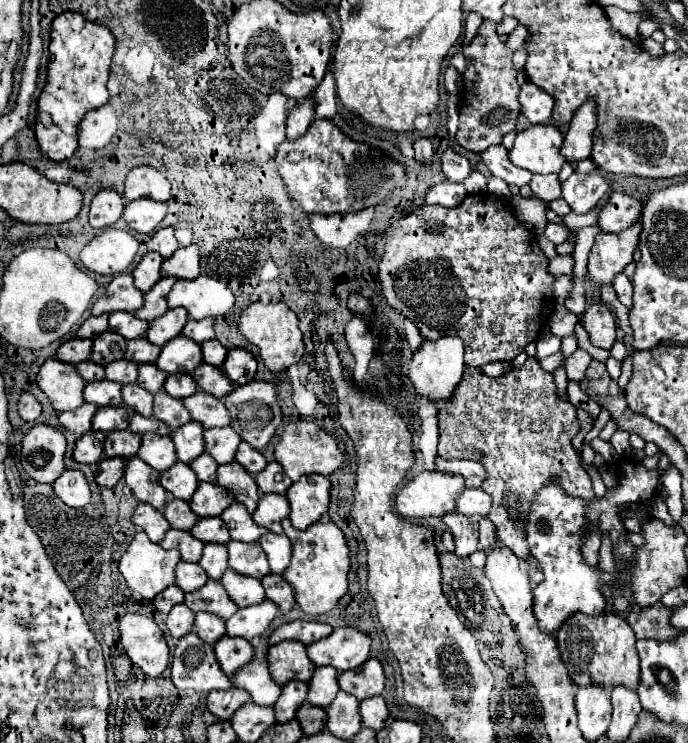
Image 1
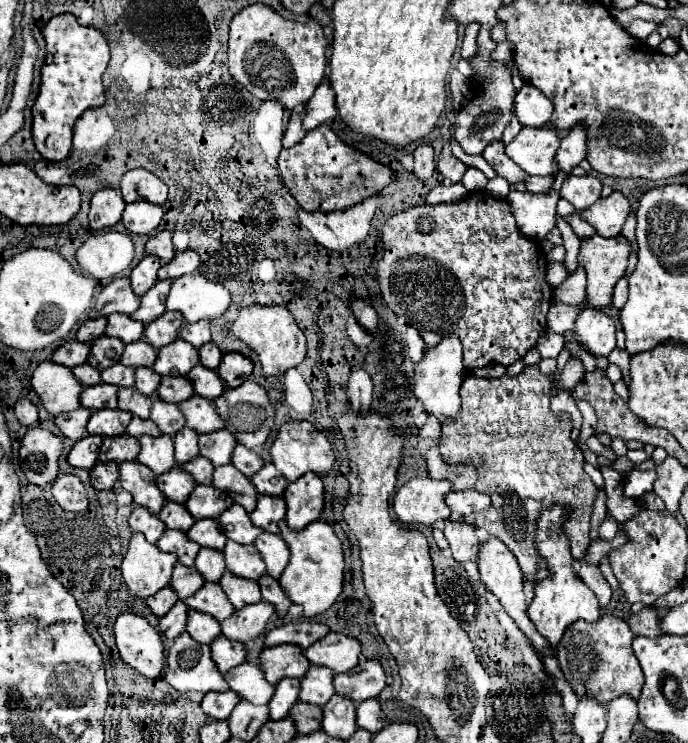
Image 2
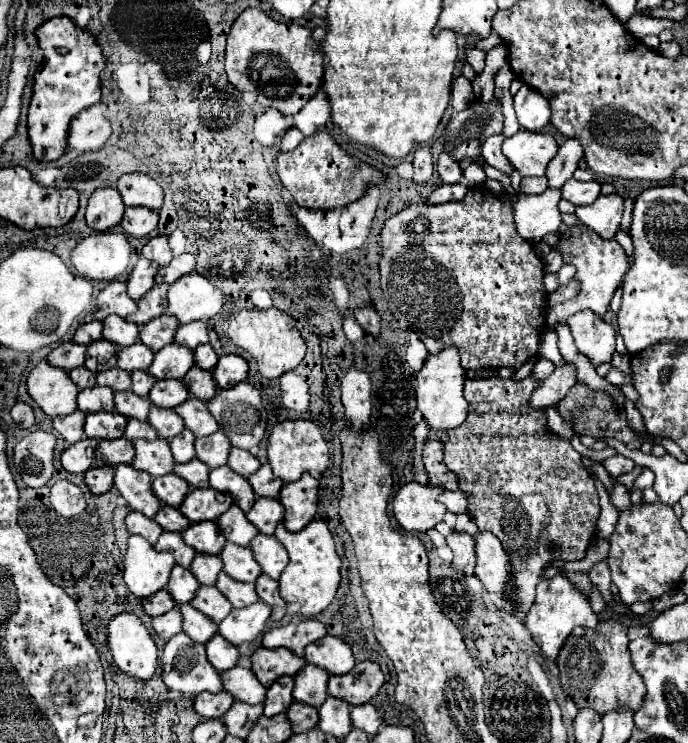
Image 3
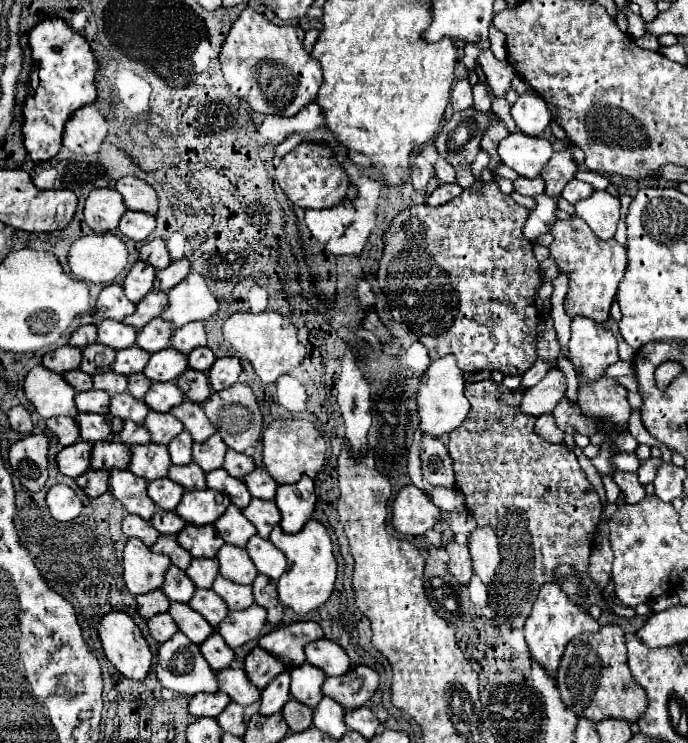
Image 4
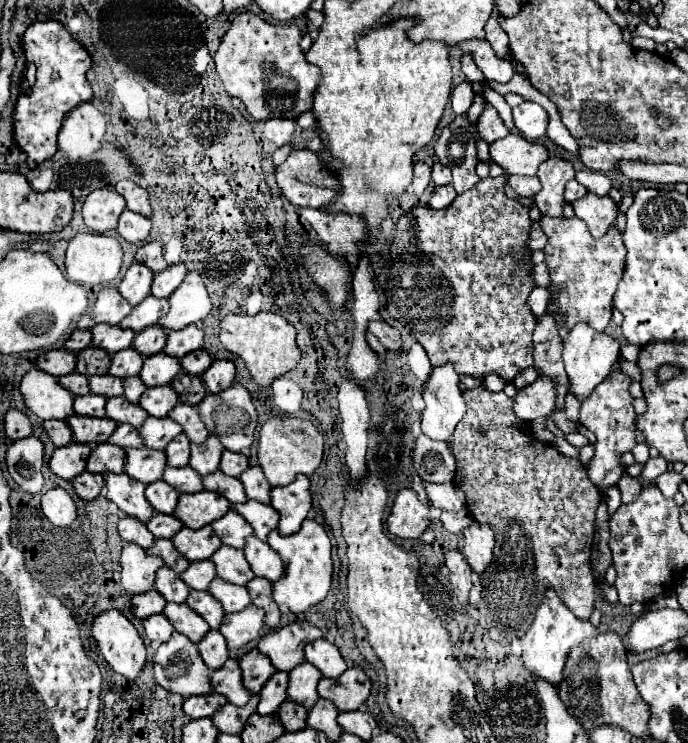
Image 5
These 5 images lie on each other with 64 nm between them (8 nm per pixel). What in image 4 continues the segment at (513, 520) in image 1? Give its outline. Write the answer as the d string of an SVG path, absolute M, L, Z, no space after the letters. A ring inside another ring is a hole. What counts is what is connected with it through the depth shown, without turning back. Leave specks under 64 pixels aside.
M480 380L480 382L466 382L464 396L470 400L470 414L462 422L460 428L448 434L448 454L454 462L454 474L456 474L456 488L460 488L466 496L466 508L478 522L478 526L490 526L500 542L502 552L502 564L496 574L496 582L492 582L492 594L488 604L496 610L500 624L510 624L512 628L524 626L532 604L538 596L538 590L544 582L558 582L564 592L568 592L570 600L586 606L586 600L582 596L584 588L580 584L582 572L588 572L588 558L590 558L590 546L594 542L602 504L594 490L594 486L588 482L584 470L578 464L578 458L566 444L550 444L546 442L536 430L538 416L524 416L520 412L520 400L522 392L526 392L526 386L520 386L516 392L504 388L502 384L496 384L492 380ZM560 564L572 564L576 566L576 574L556 578L554 570Z

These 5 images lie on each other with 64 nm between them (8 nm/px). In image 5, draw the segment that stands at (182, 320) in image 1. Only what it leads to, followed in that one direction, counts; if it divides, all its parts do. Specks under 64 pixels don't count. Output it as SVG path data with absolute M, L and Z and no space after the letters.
M154 324L152 328L144 328L132 342L132 346L144 356L152 356L152 354L162 352L164 344L166 344L166 330L160 328L158 324Z

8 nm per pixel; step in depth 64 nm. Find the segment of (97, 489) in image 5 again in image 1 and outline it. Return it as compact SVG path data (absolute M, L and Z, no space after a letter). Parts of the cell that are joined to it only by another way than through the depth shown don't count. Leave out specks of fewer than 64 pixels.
M102 460L98 464L98 474L96 474L96 482L100 486L106 486L106 488L112 488L116 486L120 480L122 480L122 474L124 474L124 464L128 460Z

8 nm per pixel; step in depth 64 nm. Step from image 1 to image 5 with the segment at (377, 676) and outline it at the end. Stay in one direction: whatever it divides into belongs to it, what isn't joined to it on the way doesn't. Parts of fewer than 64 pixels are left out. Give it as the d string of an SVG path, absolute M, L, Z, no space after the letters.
M348 668L338 678L322 678L318 682L318 694L332 700L340 712L358 710L370 696L372 680L362 668Z

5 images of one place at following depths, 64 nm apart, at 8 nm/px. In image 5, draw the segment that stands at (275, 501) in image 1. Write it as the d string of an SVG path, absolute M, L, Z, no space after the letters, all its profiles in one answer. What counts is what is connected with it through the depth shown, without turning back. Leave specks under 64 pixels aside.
M248 500L246 504L234 504L234 510L246 518L246 522L254 528L254 534L260 540L266 540L268 532L278 526L280 514L270 506L256 500Z

